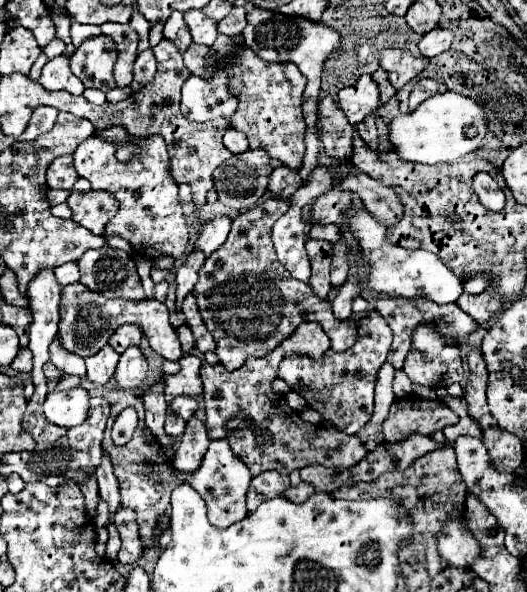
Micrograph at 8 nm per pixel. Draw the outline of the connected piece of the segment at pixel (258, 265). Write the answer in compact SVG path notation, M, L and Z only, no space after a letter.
M267 198L251 210L239 212L233 218L233 226L231 226L225 244L221 244L213 252L213 256L207 258L205 266L199 270L199 282L193 288L193 296L197 298L197 306L199 306L199 312L201 312L201 318L207 326L207 330L213 334L213 338L217 342L215 354L227 370L237 370L245 362L247 356L263 356L263 354L271 352L275 346L279 346L279 342L283 338L291 336L295 332L295 328L305 320L319 322L323 326L325 334L331 340L331 350L335 350L335 352L341 352L343 348L347 350L357 340L359 320L343 320L343 322L337 320L331 314L327 300L317 298L309 284L299 282L293 276L289 276L289 272L277 260L273 244L267 240L267 232L271 232L275 220L281 218L287 212L287 208L289 208L289 204L285 200Z

